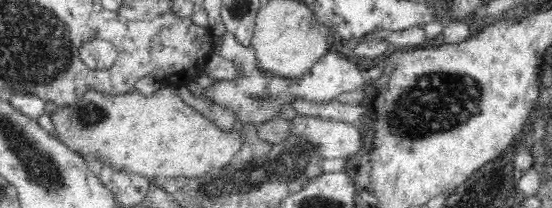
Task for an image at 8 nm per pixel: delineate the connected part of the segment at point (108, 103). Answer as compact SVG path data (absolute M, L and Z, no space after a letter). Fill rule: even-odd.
M162 85L158 91L148 97L135 90L119 95L87 90L75 105L57 109L52 115L52 124L58 134L57 139L67 148L152 180L162 177L183 180L198 178L213 171L222 170L240 155L247 153L247 150L241 149L243 131L219 130L217 125L203 117L199 111L191 109L179 95L175 94L173 88Z

